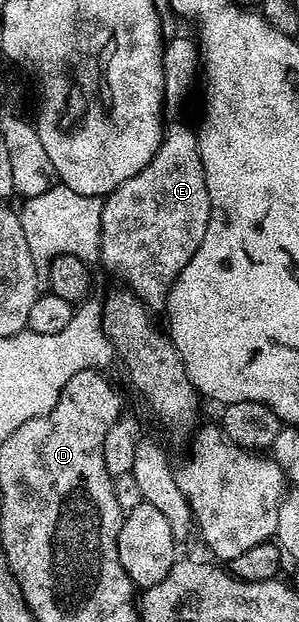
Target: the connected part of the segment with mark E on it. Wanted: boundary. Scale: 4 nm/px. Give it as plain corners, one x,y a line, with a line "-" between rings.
172,125
165,130
164,140
150,165
127,179
103,202
99,262
106,270
113,271
125,283
121,284
148,309
163,308
167,304
172,282
182,273
194,253
198,253
202,237
206,237
206,225
212,212
197,132
193,128
191,131
188,127
176,126
180,125

